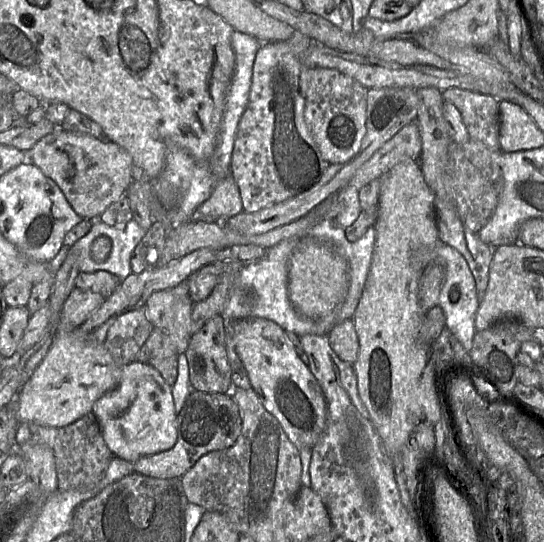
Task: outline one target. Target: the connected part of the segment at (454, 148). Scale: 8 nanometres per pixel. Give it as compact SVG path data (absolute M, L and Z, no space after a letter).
M422 87L417 91L420 103L414 121L421 132L422 150L416 163L435 195L438 238L466 259L475 279L480 304L497 247L483 242L478 232L492 217L503 190L502 151L489 149L472 138L466 143L455 142L455 132L443 115L442 91L433 87Z

